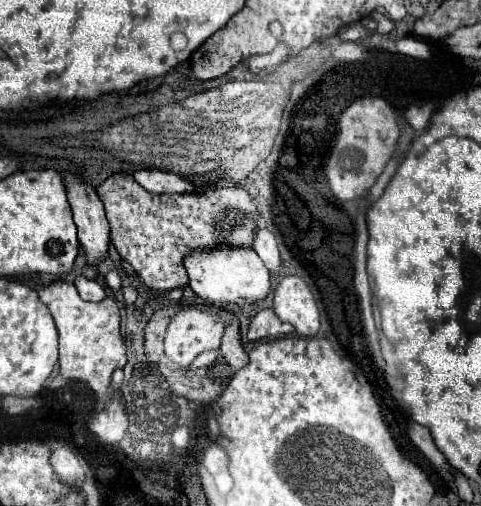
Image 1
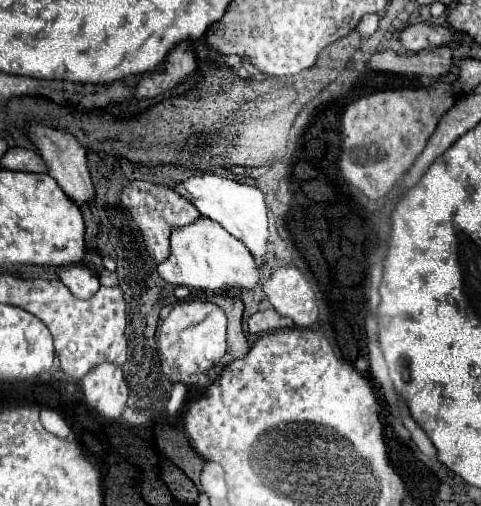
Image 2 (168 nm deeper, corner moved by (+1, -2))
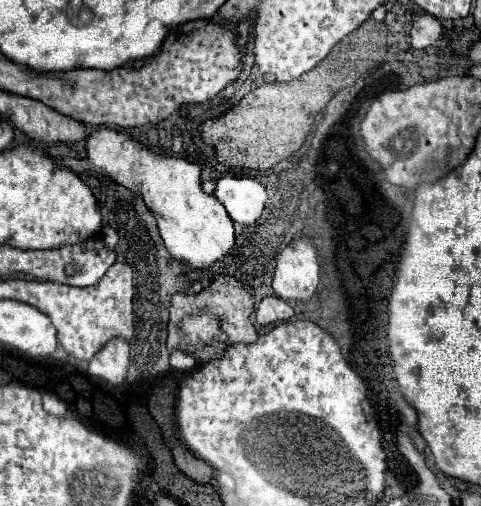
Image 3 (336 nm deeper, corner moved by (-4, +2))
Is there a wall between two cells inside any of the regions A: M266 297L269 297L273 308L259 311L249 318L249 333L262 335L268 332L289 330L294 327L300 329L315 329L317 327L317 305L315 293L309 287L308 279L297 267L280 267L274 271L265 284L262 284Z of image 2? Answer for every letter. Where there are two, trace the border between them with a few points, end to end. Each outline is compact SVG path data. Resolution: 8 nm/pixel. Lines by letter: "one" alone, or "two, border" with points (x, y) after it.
A: two, border (273, 308), (282, 316), (289, 318), (295, 326)

